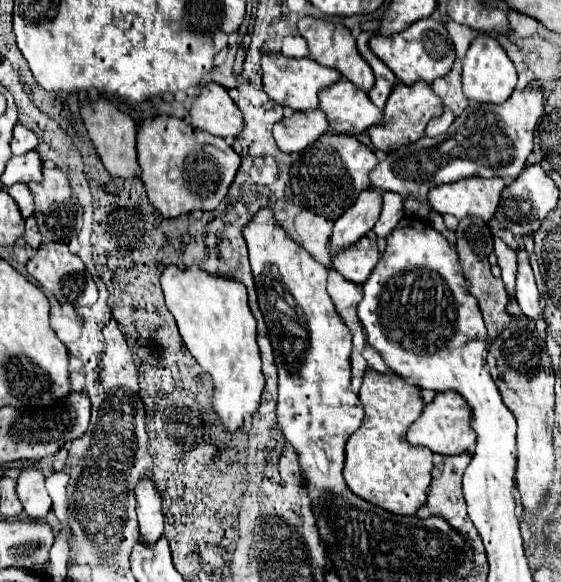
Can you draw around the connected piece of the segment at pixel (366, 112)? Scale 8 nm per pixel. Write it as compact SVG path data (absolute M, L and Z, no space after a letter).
M340 79L320 93L320 109L328 115L330 127L346 135L364 133L384 121L384 113L372 105L368 93L356 89L348 79Z

